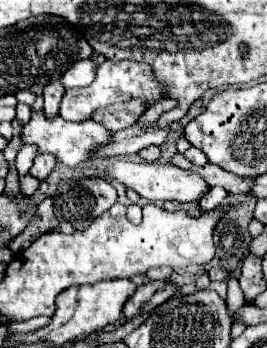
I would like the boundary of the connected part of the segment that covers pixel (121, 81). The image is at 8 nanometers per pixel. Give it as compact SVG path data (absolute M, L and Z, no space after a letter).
M104 61L98 67L96 79L88 85L88 87L74 87L74 89L66 89L62 103L60 103L60 117L66 121L86 121L90 117L90 113L98 107L108 107L112 103L122 103L128 99L140 99L144 103L144 109L152 107L154 103L158 103L160 99L166 99L166 91L164 91L164 83L160 83L152 71L152 67L148 67L146 63L134 63L134 61L120 61L120 63L112 63L112 61Z

